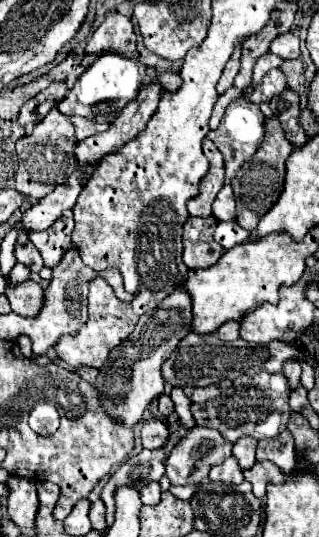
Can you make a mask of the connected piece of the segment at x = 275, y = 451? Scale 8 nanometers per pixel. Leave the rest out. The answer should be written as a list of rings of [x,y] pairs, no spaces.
[[[284,430],[274,440],[260,440],[256,450],[258,462],[274,462],[286,476],[294,470],[296,458],[294,458],[294,438],[288,430]]]

